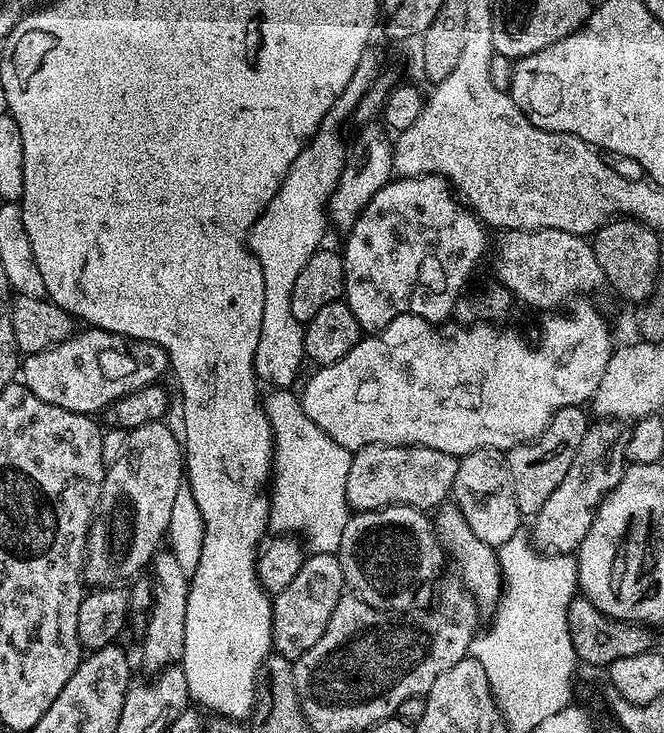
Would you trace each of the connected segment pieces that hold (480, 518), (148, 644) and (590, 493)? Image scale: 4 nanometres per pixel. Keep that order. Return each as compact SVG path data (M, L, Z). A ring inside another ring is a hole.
M496 448L472 451L459 459L452 498L482 542L495 548L504 545L521 529L522 517L514 497L514 482L510 475L507 455Z
M171 550L157 551L150 565L151 572L154 599L147 613L148 625L144 628L144 664L149 668L149 673L155 674L165 668L179 665L184 659L190 578L184 573L182 566L178 566L178 558L174 558Z
M596 418L589 423L582 437L582 446L578 446L578 454L574 454L570 470L566 470L566 478L562 478L554 494L542 502L542 510L531 517L530 536L541 552L557 556L579 553L586 534L590 534L590 526L601 502L608 497L610 490L614 490L614 486L618 486L618 482L622 482L628 464L626 446L629 431L629 425L622 420Z

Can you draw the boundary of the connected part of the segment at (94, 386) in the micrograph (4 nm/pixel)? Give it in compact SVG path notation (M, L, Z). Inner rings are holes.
M88 330L85 336L79 336L48 349L46 359L49 364L48 372L52 375L48 384L52 388L37 387L35 394L38 398L68 408L71 412L92 414L95 413L95 408L103 409L118 396L125 396L157 383L161 379L160 375L169 371L168 355L164 348L149 340L113 336L111 332L99 330ZM96 344L100 344L100 352L96 352ZM75 360L80 363L76 368L80 376L68 377L68 368L64 364L72 364Z

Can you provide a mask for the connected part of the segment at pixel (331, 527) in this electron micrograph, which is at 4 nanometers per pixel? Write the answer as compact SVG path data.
M277 388L269 391L262 403L272 427L274 445L274 475L270 481L268 509L271 531L303 538L313 553L339 553L342 530L346 530L350 515L346 478L350 474L352 452L338 446L330 434L310 422L295 391Z

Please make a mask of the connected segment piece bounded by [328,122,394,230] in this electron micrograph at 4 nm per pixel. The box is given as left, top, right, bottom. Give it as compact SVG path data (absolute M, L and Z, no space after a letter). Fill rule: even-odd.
M373 122L367 126L361 127L360 137L356 142L351 143L350 155L344 161L344 169L342 174L338 176L338 186L332 192L332 197L328 203L328 214L333 225L336 224L341 230L347 230L354 226L354 222L360 216L361 210L370 202L370 198L374 198L374 194L378 194L378 190L382 190L382 186L393 179L394 169L392 167L392 150L394 147L393 141L388 140L388 136L379 128L379 123Z

